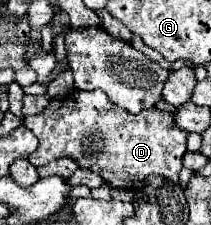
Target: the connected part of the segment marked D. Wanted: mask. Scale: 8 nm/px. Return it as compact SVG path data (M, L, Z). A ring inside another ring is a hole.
M70 91L66 99L52 99L46 111L24 117L24 125L38 137L38 149L28 157L34 167L52 159L74 157L82 169L98 173L118 189L140 189L150 175L178 183L182 157L186 153L186 131L174 127L174 115L156 107L130 115L114 105L104 91Z

